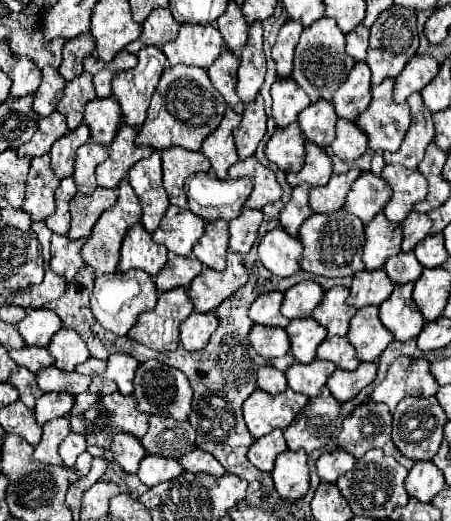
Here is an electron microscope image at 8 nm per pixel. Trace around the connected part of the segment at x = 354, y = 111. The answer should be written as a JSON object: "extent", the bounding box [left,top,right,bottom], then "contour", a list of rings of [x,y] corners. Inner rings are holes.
{"extent":[333,63,371,123],"contour":[[[357,63],[355,69],[351,69],[347,81],[337,89],[333,97],[333,105],[337,111],[337,117],[347,119],[355,123],[363,109],[367,109],[371,95],[369,95],[369,85],[371,85],[371,73],[367,63]]]}

